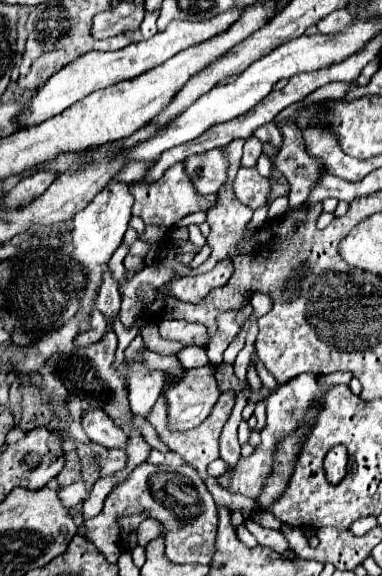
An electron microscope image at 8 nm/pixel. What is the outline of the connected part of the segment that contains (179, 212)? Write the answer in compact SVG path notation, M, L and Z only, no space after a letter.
M175 164L171 166L163 178L155 184L145 184L145 182L133 182L129 184L129 190L135 198L133 204L133 216L141 216L145 224L157 224L157 226L165 226L167 230L175 228L175 222L185 218L187 214L193 212L205 212L212 208L217 200L215 194L201 195L195 192L195 188L191 186L191 180L185 174L185 166L183 164Z

